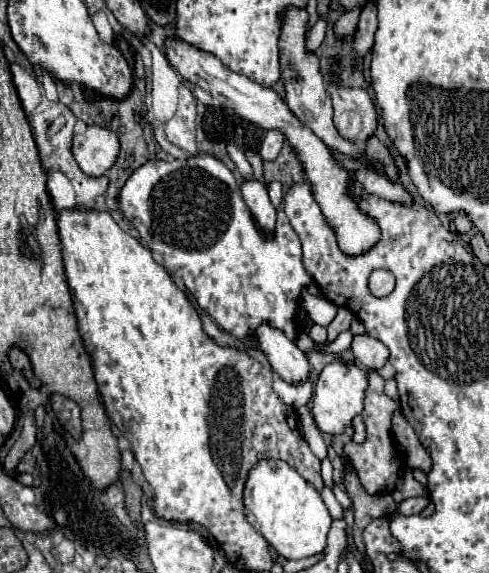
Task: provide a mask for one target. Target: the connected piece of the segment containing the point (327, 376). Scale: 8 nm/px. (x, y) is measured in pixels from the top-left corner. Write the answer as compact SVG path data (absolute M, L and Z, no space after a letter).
M342 359L330 361L322 373L318 375L314 397L312 397L312 415L320 431L324 433L342 433L344 427L350 425L352 417L362 413L364 407L364 397L368 389L368 371L362 369L360 365L346 365Z

